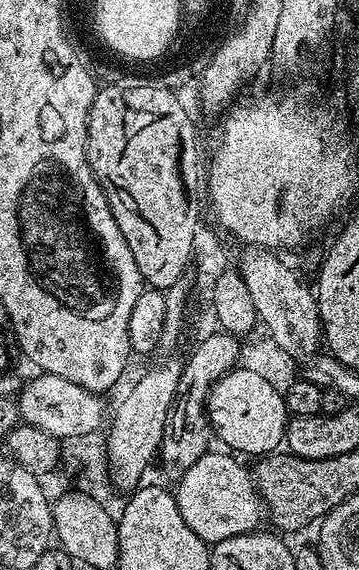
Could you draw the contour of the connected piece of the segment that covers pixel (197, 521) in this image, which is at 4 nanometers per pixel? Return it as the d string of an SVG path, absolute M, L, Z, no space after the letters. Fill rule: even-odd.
M225 450L220 451L205 452L203 458L199 458L195 466L191 466L191 470L180 473L178 480L181 481L178 482L177 488L175 487L179 514L183 514L183 522L187 522L187 526L191 526L191 530L195 530L195 534L199 534L199 538L210 546L219 543L220 540L235 538L254 531L260 525L257 523L263 520L263 501L258 495L257 485L254 483L250 469L245 469L237 461L240 459L236 455Z

